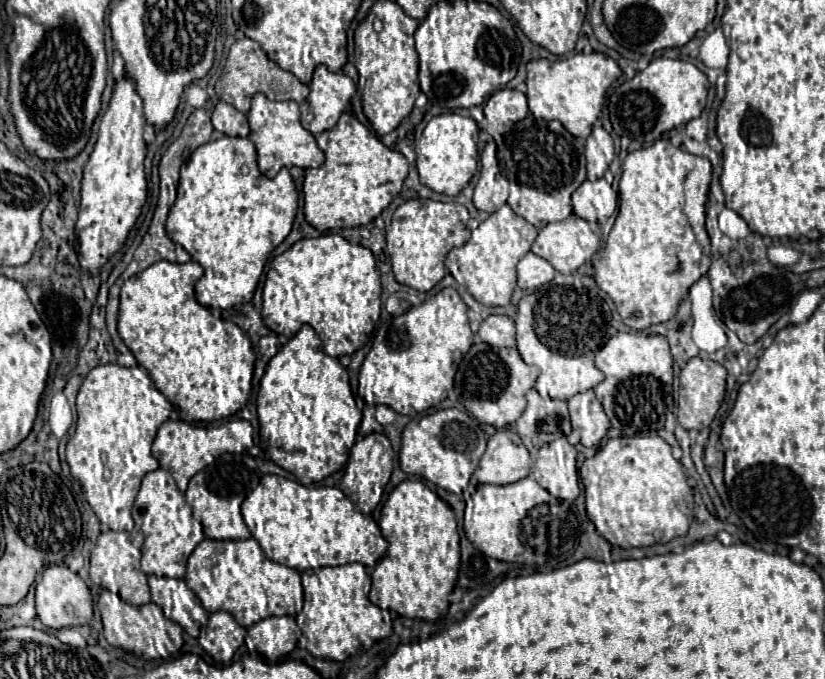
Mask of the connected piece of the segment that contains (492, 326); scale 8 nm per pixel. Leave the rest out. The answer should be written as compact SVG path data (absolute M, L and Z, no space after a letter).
M491 314L479 326L479 336L491 346L515 346L515 322L509 316Z

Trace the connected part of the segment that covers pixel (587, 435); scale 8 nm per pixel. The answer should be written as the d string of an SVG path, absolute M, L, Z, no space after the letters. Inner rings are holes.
M593 390L575 394L569 400L571 426L581 434L583 446L599 446L603 436L609 430L609 420L603 412L601 402L595 398Z

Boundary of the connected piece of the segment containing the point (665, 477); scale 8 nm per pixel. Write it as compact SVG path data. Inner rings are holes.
M609 438L607 444L597 450L595 456L583 462L579 468L579 476L584 487L587 516L595 524L597 532L607 542L611 542L611 545L621 548L646 547L661 538L673 540L687 534L689 524L693 520L693 494L691 486L687 484L687 476L681 468L681 462L673 458L671 446L663 438Z

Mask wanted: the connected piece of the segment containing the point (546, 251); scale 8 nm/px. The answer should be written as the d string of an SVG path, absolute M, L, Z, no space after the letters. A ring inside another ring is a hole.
M571 214L561 222L551 222L545 228L539 230L539 236L535 238L531 252L545 258L557 272L561 274L573 274L581 264L591 260L591 256L599 250L601 244L601 234L599 230L593 230L593 224Z

